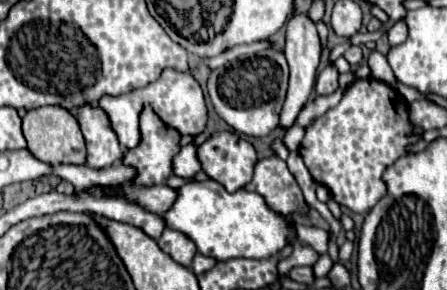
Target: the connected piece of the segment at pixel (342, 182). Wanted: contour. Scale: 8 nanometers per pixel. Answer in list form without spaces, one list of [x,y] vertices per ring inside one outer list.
[[[358,78],[350,84],[350,88],[346,90],[344,98],[340,100],[336,108],[330,108],[324,116],[316,118],[314,124],[306,128],[306,136],[300,144],[300,154],[312,178],[318,184],[324,184],[340,206],[346,206],[348,210],[356,214],[364,214],[370,208],[374,208],[376,202],[384,198],[388,192],[386,182],[382,180],[384,170],[392,166],[400,156],[408,154],[406,148],[410,144],[416,144],[422,138],[422,134],[424,130],[410,122],[406,100],[394,88],[374,78]]]

